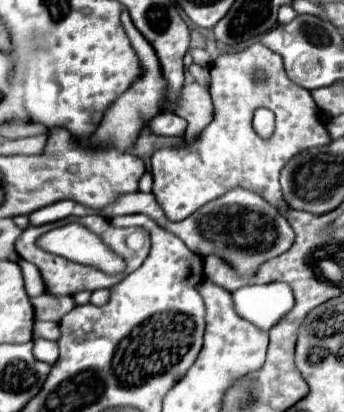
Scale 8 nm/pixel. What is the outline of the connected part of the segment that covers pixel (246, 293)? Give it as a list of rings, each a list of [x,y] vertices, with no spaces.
[[[286,282],[246,284],[244,288],[238,288],[232,296],[236,312],[266,334],[294,306],[292,288]]]

